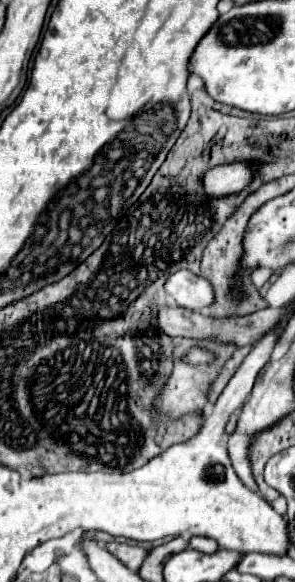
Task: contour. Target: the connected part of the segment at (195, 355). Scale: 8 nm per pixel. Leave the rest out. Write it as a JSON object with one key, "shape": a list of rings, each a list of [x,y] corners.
{"shape":[[[193,348],[189,354],[187,354],[187,358],[185,358],[187,362],[191,362],[191,364],[209,364],[211,362],[211,354],[209,352],[205,352],[205,350],[199,350],[199,348]]]}

